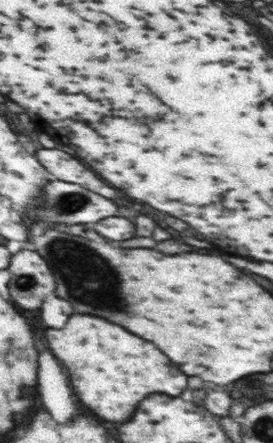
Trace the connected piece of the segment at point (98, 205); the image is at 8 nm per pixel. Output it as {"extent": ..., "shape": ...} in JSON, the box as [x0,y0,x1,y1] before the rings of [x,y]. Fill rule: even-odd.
{"extent":[29,181,119,223],"shape":[[[53,181],[51,185],[47,185],[43,201],[45,201],[45,207],[47,207],[45,213],[41,213],[39,209],[35,213],[29,211],[31,218],[49,217],[51,221],[57,221],[57,223],[97,223],[105,217],[113,217],[113,215],[119,213],[119,205],[113,199],[105,199],[99,193],[93,193],[85,187],[71,185],[71,183],[65,183],[65,181]]]}

